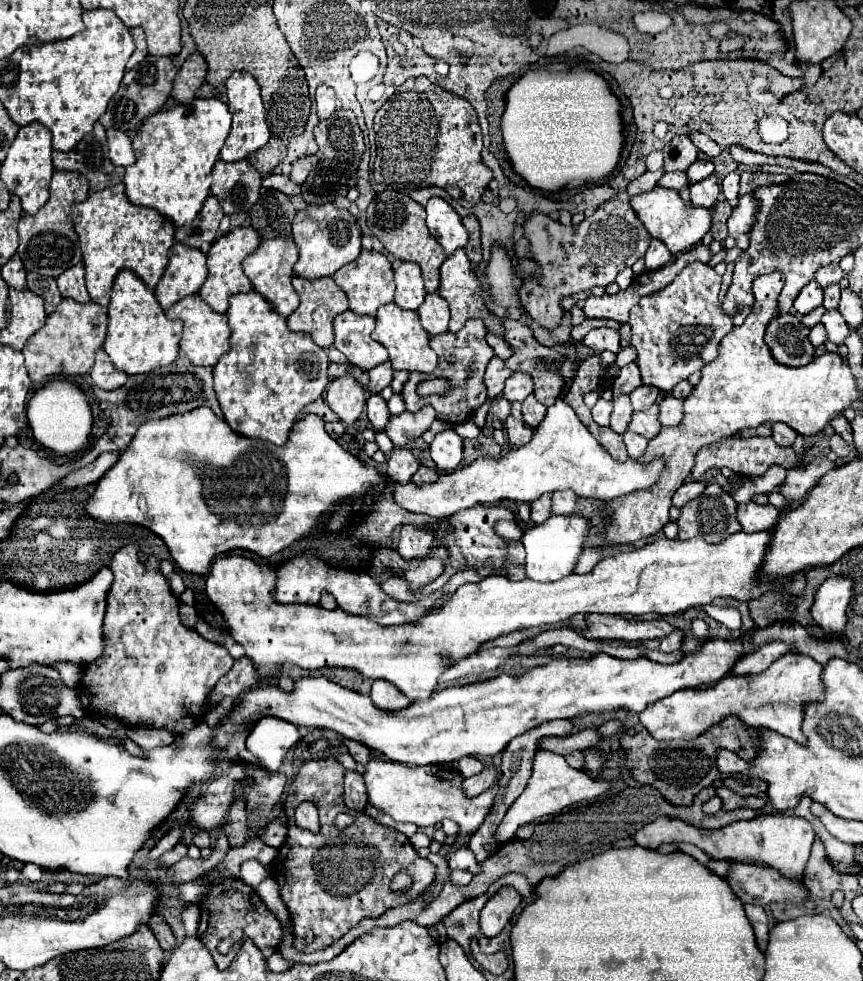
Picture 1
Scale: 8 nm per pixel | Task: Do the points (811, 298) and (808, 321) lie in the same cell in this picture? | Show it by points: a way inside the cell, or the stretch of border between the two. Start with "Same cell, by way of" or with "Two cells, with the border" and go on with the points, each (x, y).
Two cells, with the border (800, 316), (805, 316), (806, 314), (809, 314), (812, 310), (814, 310), (814, 308), (818, 308), (818, 306), (822, 305)

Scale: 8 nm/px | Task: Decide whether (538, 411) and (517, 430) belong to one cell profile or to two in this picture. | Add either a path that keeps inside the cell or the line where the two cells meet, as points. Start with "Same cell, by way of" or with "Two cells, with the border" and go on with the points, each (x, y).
Two cells, with the border (521, 403), (523, 421), (528, 425), (528, 428), (531, 428), (533, 431)

